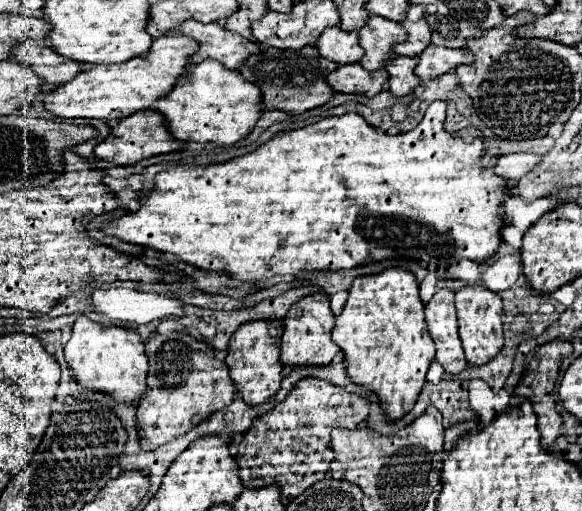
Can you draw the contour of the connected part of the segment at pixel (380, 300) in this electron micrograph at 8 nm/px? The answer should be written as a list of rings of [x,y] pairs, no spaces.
[[[388,267],[374,275],[356,277],[348,301],[336,317],[332,339],[344,351],[350,379],[374,391],[390,419],[400,419],[412,409],[436,353],[414,273],[402,267]]]

